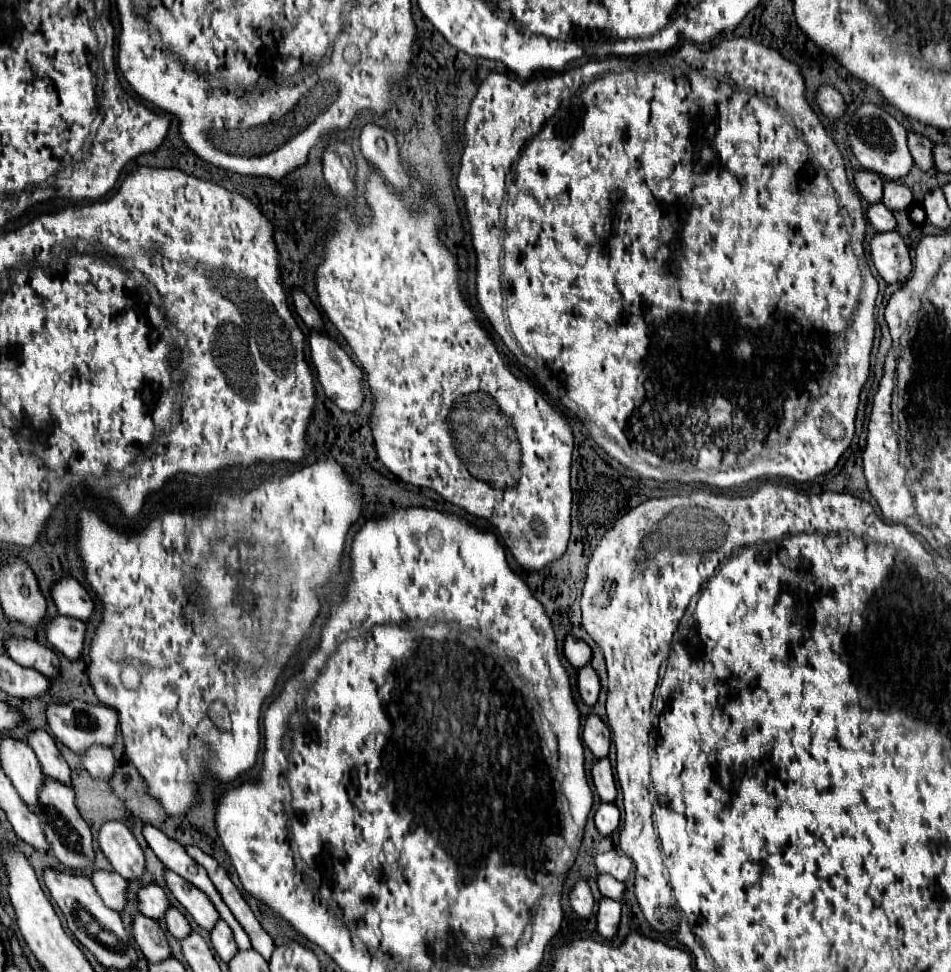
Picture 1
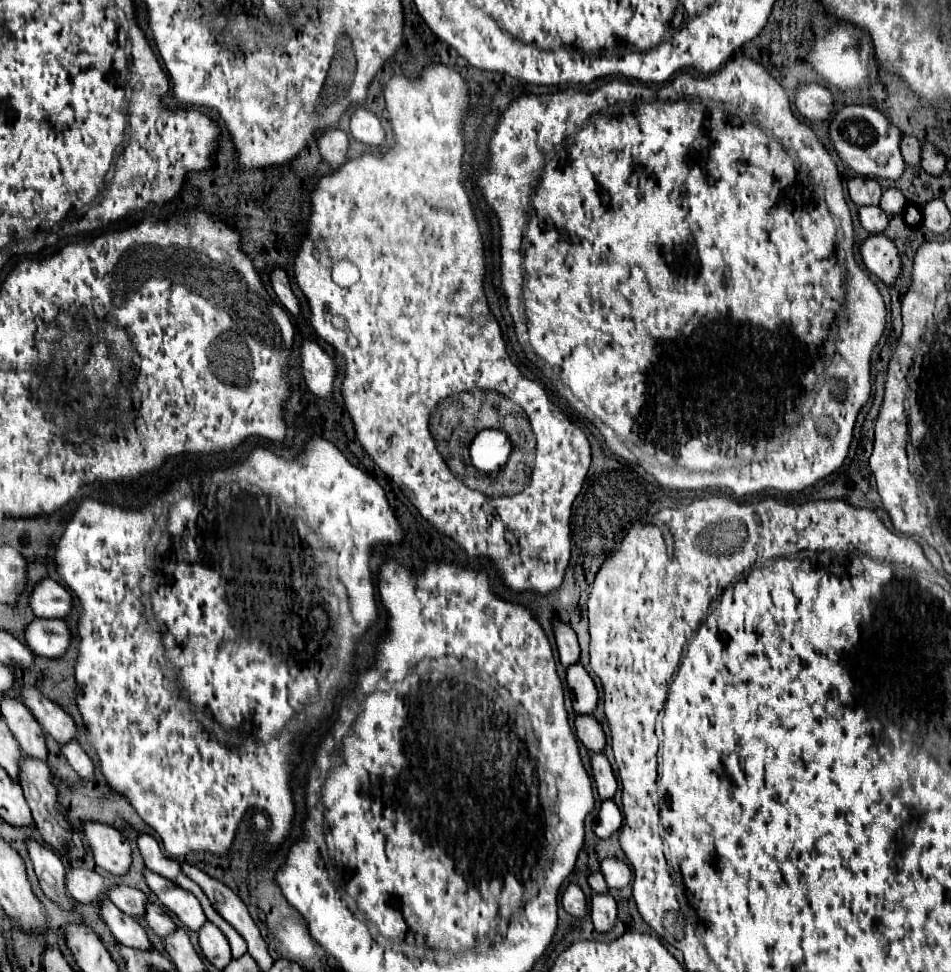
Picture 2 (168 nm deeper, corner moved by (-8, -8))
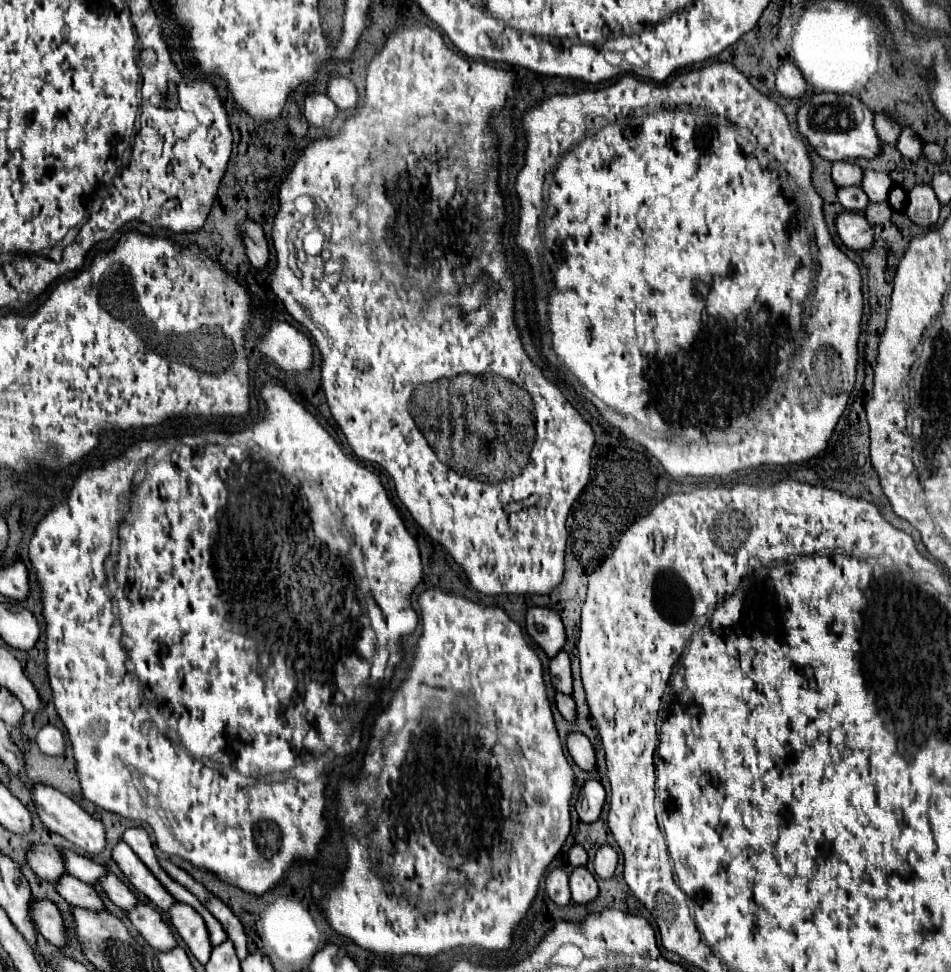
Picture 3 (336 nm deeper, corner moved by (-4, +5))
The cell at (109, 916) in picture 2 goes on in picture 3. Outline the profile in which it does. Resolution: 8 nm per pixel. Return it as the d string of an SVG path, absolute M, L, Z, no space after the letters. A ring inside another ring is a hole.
M70 874L62 876L60 882L56 884L56 888L58 888L60 896L64 900L68 900L72 906L92 910L92 912L104 912L106 910L106 906L102 902L102 898L98 896L98 892L90 884L84 884L82 880L76 880Z

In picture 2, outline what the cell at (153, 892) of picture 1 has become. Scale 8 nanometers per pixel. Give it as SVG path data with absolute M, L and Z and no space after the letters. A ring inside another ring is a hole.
M112 885L106 891L108 899L126 915L142 919L144 917L144 905L146 905L146 895L140 893L138 889L132 889L128 885Z

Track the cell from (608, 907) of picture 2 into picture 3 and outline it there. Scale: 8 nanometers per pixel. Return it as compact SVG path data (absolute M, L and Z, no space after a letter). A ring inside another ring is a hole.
M576 868L570 874L570 890L576 904L588 904L598 896L598 882L594 874L588 872L588 868Z

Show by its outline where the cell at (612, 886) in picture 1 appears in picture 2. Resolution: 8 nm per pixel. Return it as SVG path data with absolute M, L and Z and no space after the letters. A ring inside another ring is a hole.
M600 871L588 875L588 885L590 885L590 889L594 893L606 893L608 891L608 885L606 885L606 881L604 881L604 877L602 877Z

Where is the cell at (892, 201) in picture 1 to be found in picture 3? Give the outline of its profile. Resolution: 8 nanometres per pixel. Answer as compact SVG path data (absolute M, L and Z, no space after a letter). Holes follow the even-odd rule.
M866 172L862 180L862 188L868 194L870 202L886 202L894 184L886 172Z

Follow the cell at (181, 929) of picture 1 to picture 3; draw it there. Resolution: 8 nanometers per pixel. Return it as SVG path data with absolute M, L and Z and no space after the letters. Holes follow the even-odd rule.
M108 874L104 876L104 884L100 884L106 892L106 896L120 908L124 910L130 910L130 908L136 908L136 904L140 904L138 896L130 890L130 886L126 882L122 882L118 876L114 874Z

